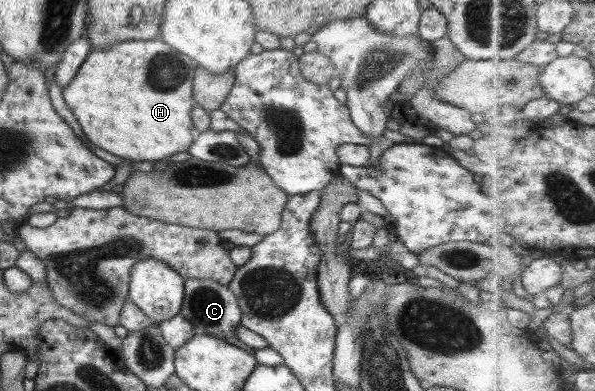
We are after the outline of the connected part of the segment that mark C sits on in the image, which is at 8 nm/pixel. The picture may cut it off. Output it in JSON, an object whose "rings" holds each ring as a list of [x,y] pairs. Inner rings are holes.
{"rings":[[[186,279],[183,294],[179,313],[193,324],[196,335],[206,333],[221,339],[233,336],[233,328],[240,324],[241,313],[227,285],[219,285],[210,279]]]}

